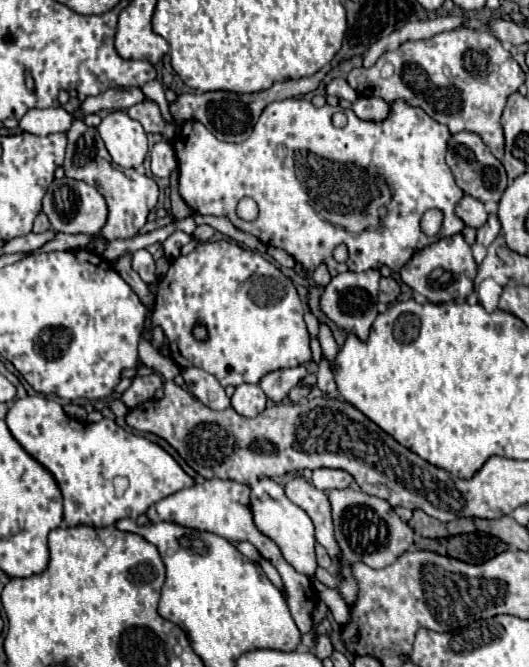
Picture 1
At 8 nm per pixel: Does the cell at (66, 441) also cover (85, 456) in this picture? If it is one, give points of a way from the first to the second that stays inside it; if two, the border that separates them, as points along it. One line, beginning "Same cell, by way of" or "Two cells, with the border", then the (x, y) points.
Same cell, by way of (81, 443)

